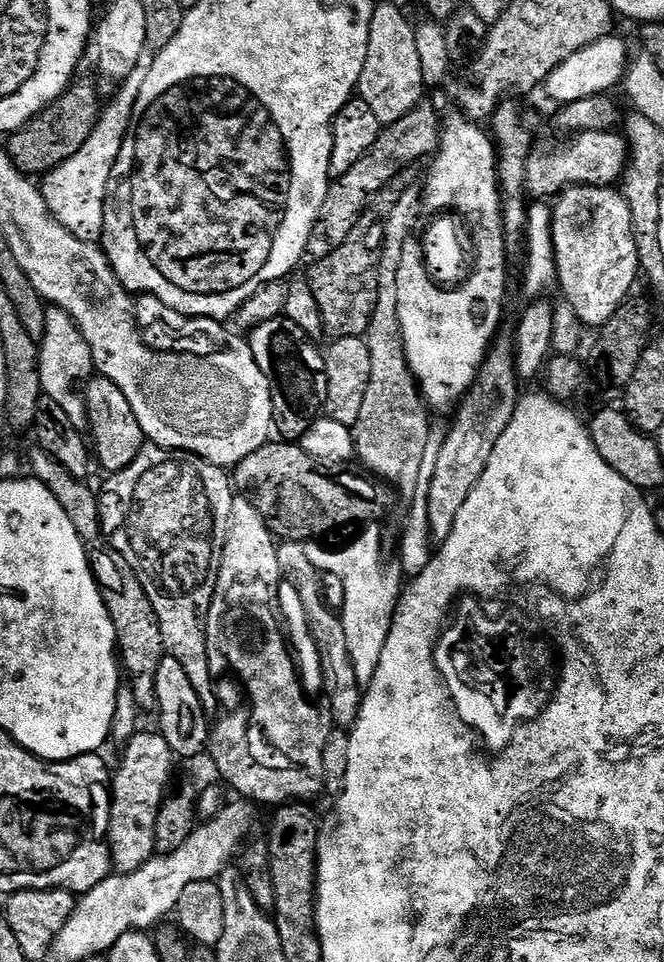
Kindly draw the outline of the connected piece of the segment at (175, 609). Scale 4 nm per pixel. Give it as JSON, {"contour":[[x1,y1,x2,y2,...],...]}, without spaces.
{"contour":[[211,579,204,588,200,588,200,596,192,596,192,600,172,600,172,596,152,596,150,600,158,614,165,653,175,658,182,665,182,670,186,670,190,678,190,686,194,686,204,711,209,714,215,713,216,708,216,692,212,689,214,667,208,661,210,647,208,615,215,589,216,581]]}

